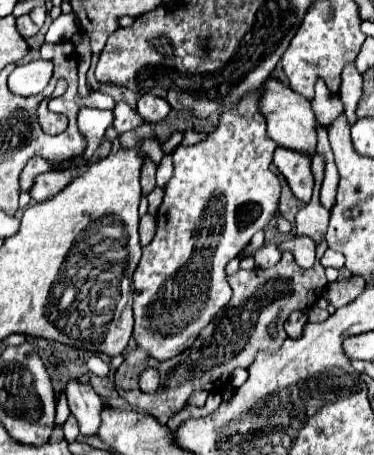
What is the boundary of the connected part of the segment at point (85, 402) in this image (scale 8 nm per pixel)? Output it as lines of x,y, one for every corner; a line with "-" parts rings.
69,380
67,384
67,400
71,414
77,418
79,432
87,438
97,436
99,430
99,414
103,410
101,398
95,394
91,386
83,386
77,380

